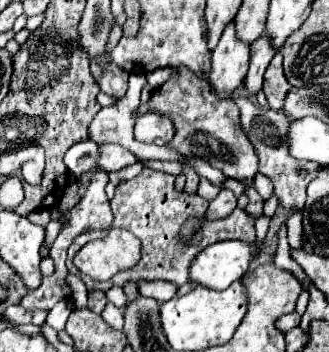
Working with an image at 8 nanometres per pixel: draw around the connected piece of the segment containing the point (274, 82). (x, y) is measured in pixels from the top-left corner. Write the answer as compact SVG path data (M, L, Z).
M278 52L272 58L272 62L270 62L268 70L266 70L266 76L264 76L264 88L262 88L262 92L268 98L268 106L274 108L274 110L282 110L284 98L290 92L290 88L292 86L288 84L288 80L284 78L284 72L282 72L282 54Z

